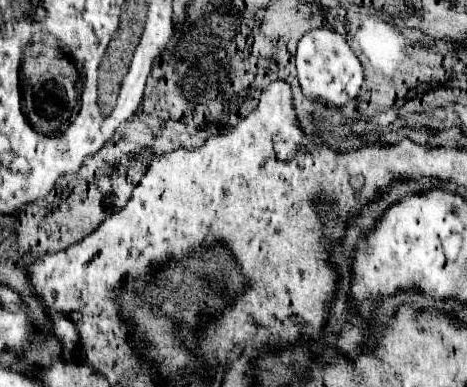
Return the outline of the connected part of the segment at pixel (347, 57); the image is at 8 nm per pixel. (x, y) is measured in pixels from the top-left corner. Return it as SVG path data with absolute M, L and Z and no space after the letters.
M315 29L307 33L297 47L297 77L305 97L317 97L327 107L343 107L355 99L361 87L361 63L343 35L333 29Z

